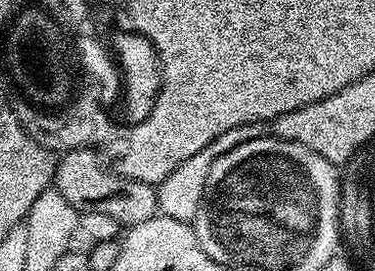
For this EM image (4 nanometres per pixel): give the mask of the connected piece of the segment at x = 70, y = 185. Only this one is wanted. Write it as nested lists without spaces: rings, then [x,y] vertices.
[[[91,148],[70,149],[56,162],[54,188],[80,213],[98,211],[110,215],[122,227],[146,223],[146,219],[157,216],[158,199],[156,186],[147,185],[138,179],[130,179],[111,171],[108,165]]]

